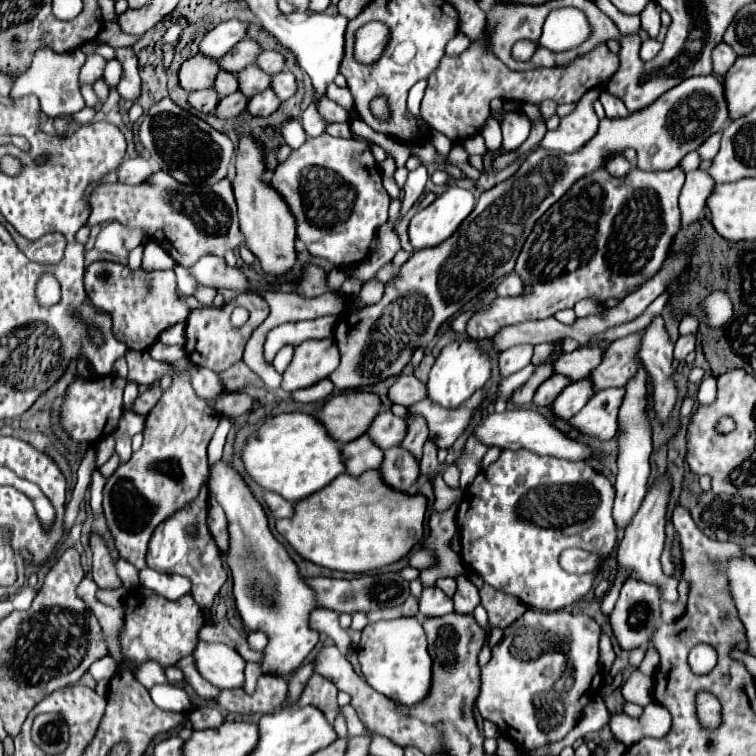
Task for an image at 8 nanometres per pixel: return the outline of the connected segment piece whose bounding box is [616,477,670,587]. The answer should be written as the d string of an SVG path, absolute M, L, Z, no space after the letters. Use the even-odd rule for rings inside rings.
M662 477L660 481L654 483L654 487L646 493L632 525L628 525L624 539L618 545L618 553L616 553L616 561L622 569L628 571L628 579L654 579L654 583L660 587L660 583L666 581L666 575L662 573L660 567L660 555L664 549L664 525L666 525L666 505L668 505L668 493L670 493L670 485L668 479Z

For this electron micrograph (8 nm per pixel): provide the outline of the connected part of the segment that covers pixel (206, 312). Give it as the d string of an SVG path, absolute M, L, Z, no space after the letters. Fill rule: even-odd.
M244 293L244 295L234 297L222 309L216 309L216 307L196 307L196 309L192 309L190 311L190 317L188 317L188 323L186 323L186 333L188 333L186 337L188 337L188 341L184 345L184 349L188 353L188 359L194 365L212 369L216 373L228 369L232 363L236 363L236 361L242 359L246 341L250 339L252 331L258 329L266 321L268 313L270 313L268 303L262 297L252 295L252 293ZM234 307L246 307L250 311L250 319L240 329L238 327L232 327L232 323L230 323L230 315L232 315L232 309Z

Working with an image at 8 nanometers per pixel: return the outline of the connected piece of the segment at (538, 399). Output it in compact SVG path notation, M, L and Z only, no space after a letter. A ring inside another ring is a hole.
M554 373L550 379L546 379L546 381L540 385L540 391L536 391L534 405L538 405L538 407L552 405L554 399L560 395L560 391L562 391L568 383L570 383L570 379L568 379L566 375Z

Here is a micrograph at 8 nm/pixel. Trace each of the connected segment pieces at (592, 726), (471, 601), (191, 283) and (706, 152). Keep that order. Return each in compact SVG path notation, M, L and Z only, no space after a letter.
M596 697L584 709L584 715L576 725L576 731L578 731L580 737L586 737L586 735L592 735L592 733L600 731L606 723L608 723L608 709L606 709L602 697Z
M464 575L456 577L456 583L458 583L458 589L456 589L456 595L452 597L452 601L454 601L454 611L464 613L464 615L474 613L474 609L480 605L478 589L476 589L476 587L468 581L468 577L464 577Z
M176 265L174 272L176 273L179 290L186 296L192 296L195 292L196 282L195 279L189 274L188 269Z
M714 133L712 137L708 137L696 151L700 153L700 157L702 159L706 159L706 161L710 161L716 153L718 153L718 149L720 149L720 133Z

